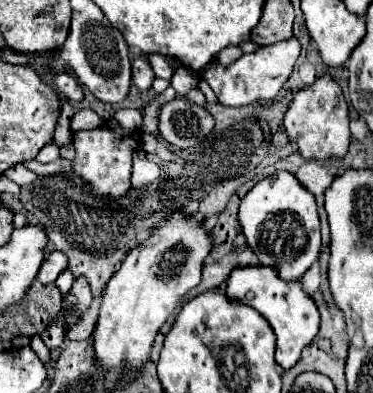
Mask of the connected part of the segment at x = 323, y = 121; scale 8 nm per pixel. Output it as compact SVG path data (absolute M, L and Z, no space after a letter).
M323 74L311 86L297 90L285 114L285 130L289 134L289 140L297 142L301 156L307 160L325 160L329 156L343 158L351 142L351 132L349 110L339 82L329 74Z

